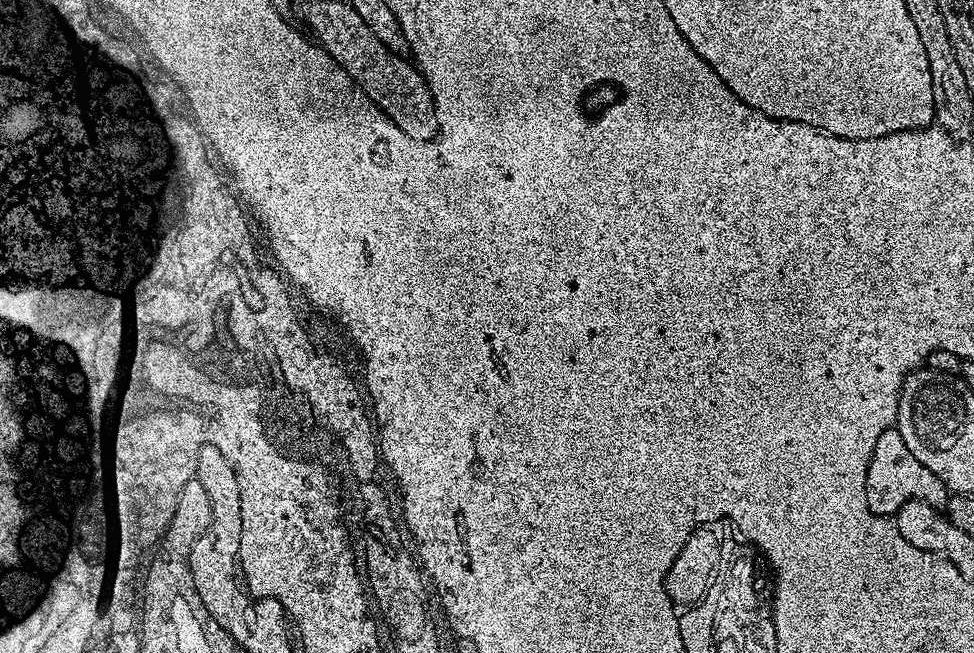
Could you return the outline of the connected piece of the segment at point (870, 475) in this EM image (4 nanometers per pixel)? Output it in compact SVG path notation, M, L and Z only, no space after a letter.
M895 426L887 428L874 442L874 454L870 458L870 466L866 470L864 494L869 498L874 498L874 511L879 516L889 518L895 517L896 511L911 500L921 500L930 506L943 509L947 505L950 495L942 478L938 478L938 474L926 470L926 466L922 466L922 462L918 462L918 458L914 458L914 454L910 454L906 442L902 442L902 434Z

